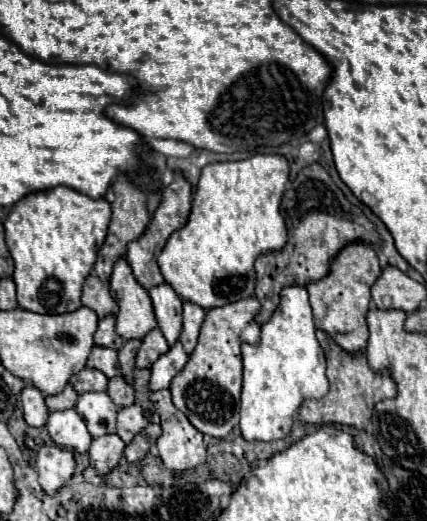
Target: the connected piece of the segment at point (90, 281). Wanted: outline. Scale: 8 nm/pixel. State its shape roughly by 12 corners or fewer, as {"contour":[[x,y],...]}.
{"contour":[[96,276],[84,282],[82,306],[98,318],[116,316],[108,284]]}

